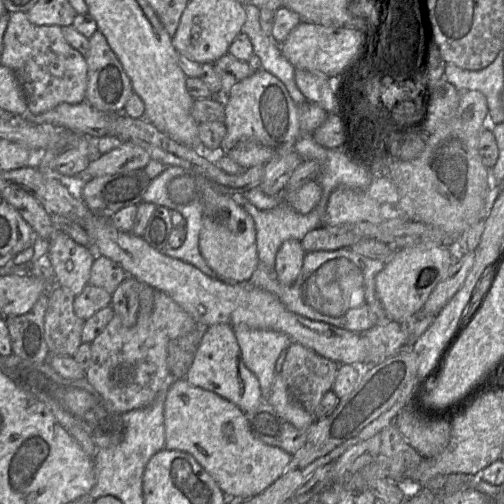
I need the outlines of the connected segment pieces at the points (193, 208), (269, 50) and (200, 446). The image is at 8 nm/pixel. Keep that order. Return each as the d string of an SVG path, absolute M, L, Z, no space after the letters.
M169 166L157 177L151 180L147 190L143 194L142 202L154 203L157 206L166 207L169 210L174 210L183 216L185 219L186 237L183 244L176 249L165 248L162 253L191 264L198 268L205 275L216 278L214 271L207 265L199 250L199 234L202 227L202 214L206 203L210 203L213 199L219 196L217 190L203 176L192 171L178 166Z
M253 4L243 5L246 11L246 21L242 33L246 34L253 46L253 53L262 63L262 69L277 77L286 87L289 95L296 104L307 101L298 89L295 79L294 66L283 56L280 44L273 37L268 37L260 26L260 9Z
M177 379L168 389L164 402L165 449L189 453L214 479L223 493L233 500L246 500L263 492L285 471L292 455L257 439L249 430L245 414L232 402L214 392Z

